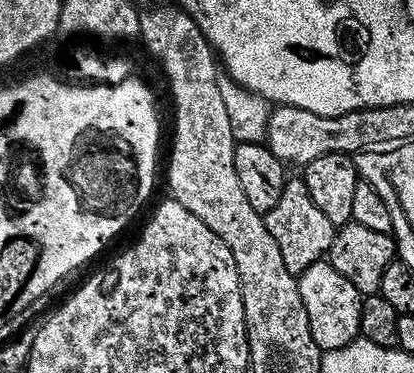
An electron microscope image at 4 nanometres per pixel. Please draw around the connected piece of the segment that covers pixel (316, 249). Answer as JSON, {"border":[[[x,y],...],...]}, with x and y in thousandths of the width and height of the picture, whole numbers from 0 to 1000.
{"border":[[[696,488],[693,504],[684,509],[684,531],[652,568],[650,587],[659,609],[659,595],[664,595],[659,638],[674,654],[679,700],[708,743],[727,743],[756,708],[773,702],[812,660],[814,614],[800,601],[795,582],[785,582],[785,571],[775,571],[754,552],[751,534],[742,525],[739,488]]]}

